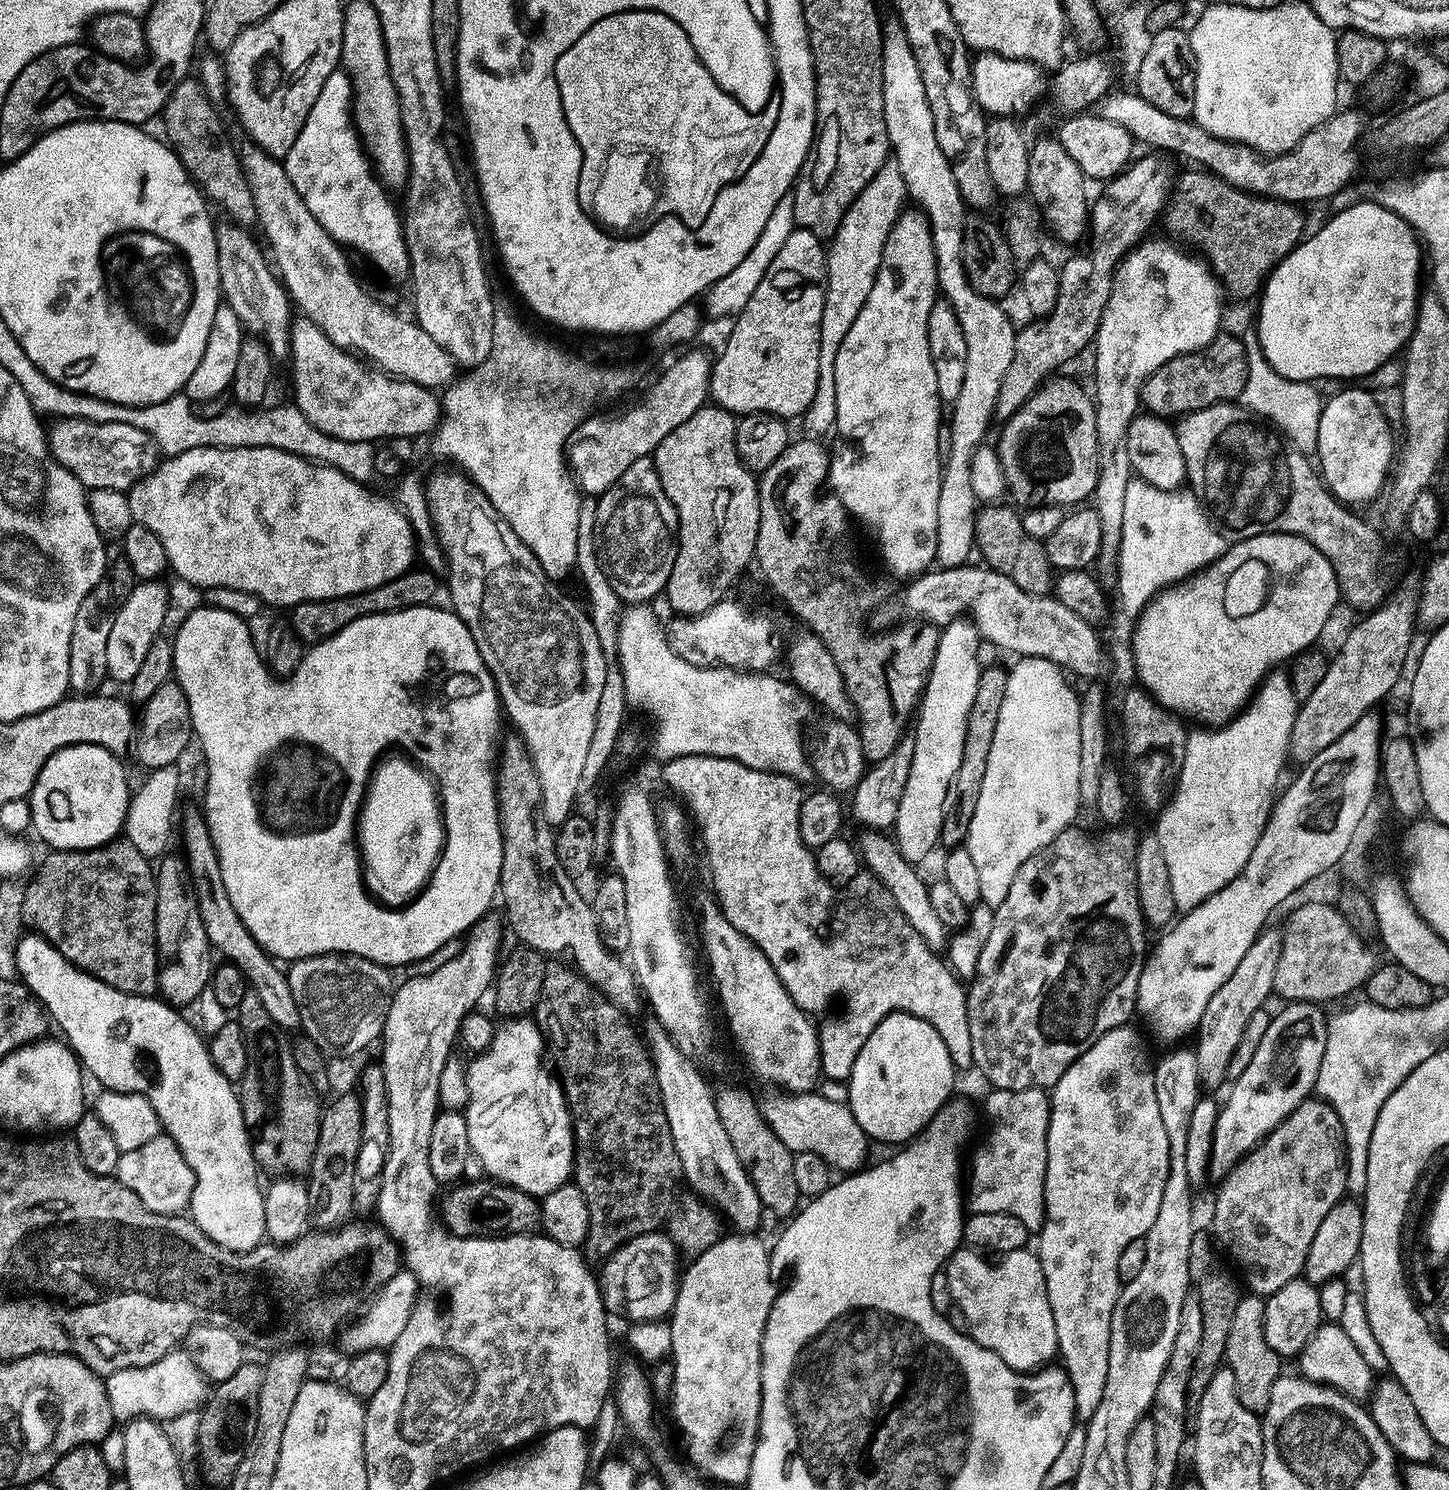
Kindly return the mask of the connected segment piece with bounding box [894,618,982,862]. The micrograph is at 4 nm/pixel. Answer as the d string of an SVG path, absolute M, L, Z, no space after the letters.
M957 618L943 625L938 632L938 646L932 669L924 682L924 691L914 716L916 732L912 736L914 754L894 825L894 843L900 856L913 862L924 860L932 847L937 847L942 826L948 783L962 762L962 746L966 734L966 718L978 690L982 667L980 660L982 637L968 618Z

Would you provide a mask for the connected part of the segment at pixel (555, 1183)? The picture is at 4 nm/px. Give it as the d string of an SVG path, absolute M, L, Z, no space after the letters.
M508 1018L503 1021L495 1029L493 1040L487 1049L477 1052L469 1059L466 1064L466 1086L468 1087L468 1106L463 1109L464 1121L466 1122L466 1134L468 1135L468 1147L471 1155L481 1166L484 1167L485 1173L493 1181L500 1181L502 1184L508 1184L510 1187L524 1191L526 1194L543 1198L546 1194L550 1194L554 1190L558 1190L558 1186L569 1183L572 1176L572 1125L568 1114L568 1104L564 1101L564 1089L561 1088L559 1079L555 1075L548 1076L548 1072L544 1069L544 1060L546 1064L546 1045L544 1036L540 1032L540 1027L536 1025L535 1019L532 1018Z

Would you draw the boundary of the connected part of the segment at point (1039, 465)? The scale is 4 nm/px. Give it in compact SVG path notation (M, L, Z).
M1052 378L1041 384L1014 415L1007 417L1001 423L1004 425L1000 428L1000 437L994 441L1007 495L1012 495L1017 500L1015 503L1024 510L1038 508L1042 504L1076 506L1087 501L1096 488L1098 442L1093 397L1089 393L1087 396L1072 380L1056 379Z

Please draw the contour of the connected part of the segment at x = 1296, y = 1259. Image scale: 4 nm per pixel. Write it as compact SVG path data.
M1319 1098L1303 1100L1302 1103L1266 1137L1266 1139L1256 1145L1251 1152L1246 1153L1246 1155L1222 1177L1219 1184L1220 1189L1216 1192L1216 1201L1212 1204L1211 1235L1214 1237L1215 1243L1219 1245L1219 1247L1221 1244L1221 1246L1228 1251L1229 1258L1240 1267L1240 1272L1244 1275L1245 1282L1248 1283L1247 1291L1261 1298L1267 1298L1271 1296L1273 1292L1280 1290L1282 1286L1286 1286L1286 1282L1297 1279L1297 1277L1303 1273L1306 1254L1310 1250L1310 1242L1314 1242L1314 1234L1318 1234L1318 1222L1322 1222L1322 1218L1326 1218L1326 1214L1330 1214L1330 1210L1339 1200L1345 1199L1346 1189L1348 1187L1348 1165L1346 1163L1346 1153L1344 1151L1344 1131L1342 1130L1342 1122L1338 1118L1338 1114L1325 1100Z

